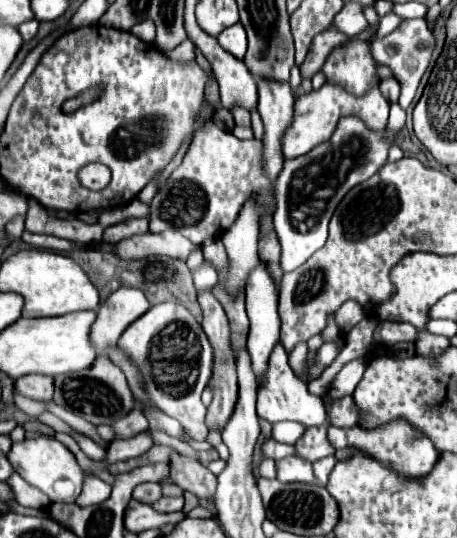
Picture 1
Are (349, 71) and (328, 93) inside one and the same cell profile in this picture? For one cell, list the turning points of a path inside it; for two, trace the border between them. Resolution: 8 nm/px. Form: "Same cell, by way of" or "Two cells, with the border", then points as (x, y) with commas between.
Two cells, with the border (327, 82), (337, 83), (350, 93), (361, 95), (371, 89), (373, 78), (378, 73)

